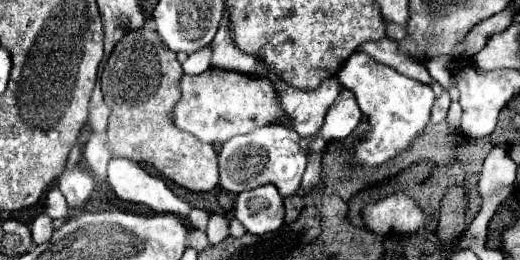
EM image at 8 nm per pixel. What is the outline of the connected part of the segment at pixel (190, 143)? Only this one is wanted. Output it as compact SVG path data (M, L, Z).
M129 31L111 51L103 73L101 87L105 103L111 107L107 139L113 157L127 157L137 163L149 163L161 175L189 191L211 191L219 183L217 153L213 145L201 143L195 135L173 125L171 111L179 99L181 63L175 53L161 43L157 31Z

